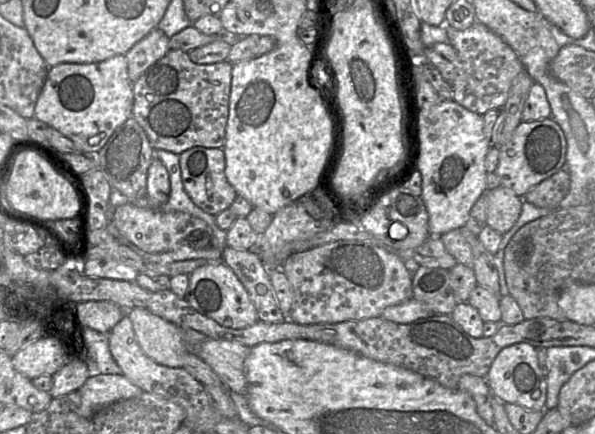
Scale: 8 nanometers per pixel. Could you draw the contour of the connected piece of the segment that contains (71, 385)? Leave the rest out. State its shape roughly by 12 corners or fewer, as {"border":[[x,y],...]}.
{"border":[[67,360],[52,378],[52,398],[78,391],[89,378],[86,361]]}

